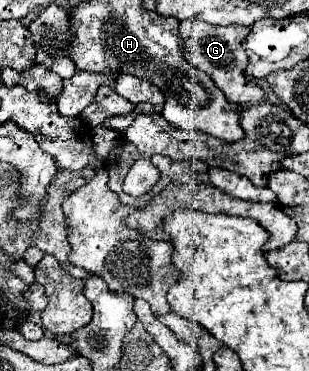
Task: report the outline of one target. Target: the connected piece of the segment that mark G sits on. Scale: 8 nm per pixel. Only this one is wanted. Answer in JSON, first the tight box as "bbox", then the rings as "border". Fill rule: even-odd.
{"bbox":[178,20,266,106],"border":[[[184,20],[180,22],[178,30],[184,44],[182,48],[184,58],[192,66],[206,72],[234,106],[250,106],[250,104],[266,102],[264,90],[242,74],[244,66],[248,64],[248,56],[242,48],[242,38],[248,36],[248,32],[252,30],[250,26],[212,26],[202,20]]]}

